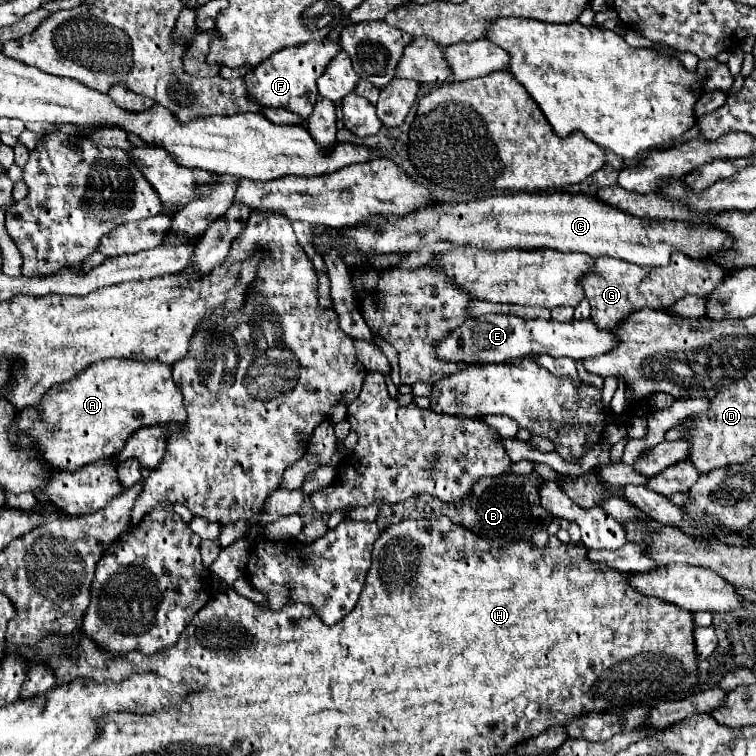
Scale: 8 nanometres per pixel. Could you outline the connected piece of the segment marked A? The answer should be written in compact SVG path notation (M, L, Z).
M112 359L86 367L78 377L52 387L46 397L40 401L40 409L28 407L20 411L16 419L18 429L22 431L20 443L24 447L34 447L42 453L42 459L58 469L82 469L100 459L116 457L130 435L148 425L164 425L164 423L180 423L184 425L188 419L184 395L176 381L172 379L172 367L162 361L132 361L132 359Z

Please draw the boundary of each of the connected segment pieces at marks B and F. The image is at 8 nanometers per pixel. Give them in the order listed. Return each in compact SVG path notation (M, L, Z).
M498 475L488 479L478 479L472 485L472 491L456 503L442 503L440 513L450 517L452 521L472 529L480 537L484 537L490 545L504 547L508 541L528 541L532 529L546 529L550 525L550 513L540 507L538 485L540 475Z
M322 39L322 41L308 41L304 45L292 45L282 49L280 53L274 53L268 57L268 61L254 67L252 73L248 73L246 85L250 97L254 97L262 107L284 107L296 115L300 115L302 123L308 121L314 103L318 99L318 77L326 71L332 57L340 53L340 39Z

